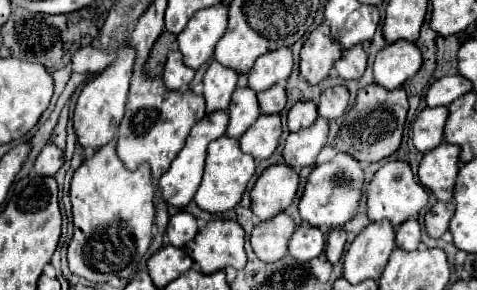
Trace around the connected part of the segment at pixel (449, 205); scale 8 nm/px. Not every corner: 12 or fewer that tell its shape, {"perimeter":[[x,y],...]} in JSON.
{"perimeter":[[436,202],[426,232],[440,238],[454,216],[454,202]]}

